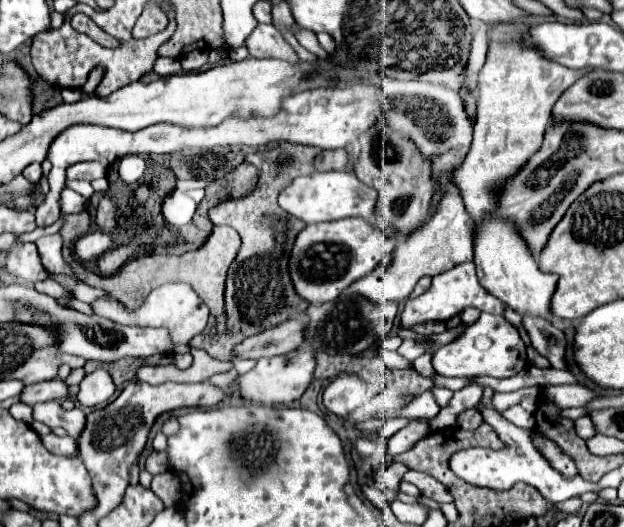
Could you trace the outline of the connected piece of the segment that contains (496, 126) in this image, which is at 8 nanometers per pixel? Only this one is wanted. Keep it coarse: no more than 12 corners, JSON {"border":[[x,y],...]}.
{"border":[[496,24],[478,120],[454,170],[476,224],[480,284],[550,320],[538,270],[500,188],[540,150],[556,98],[588,70],[508,46]]}

